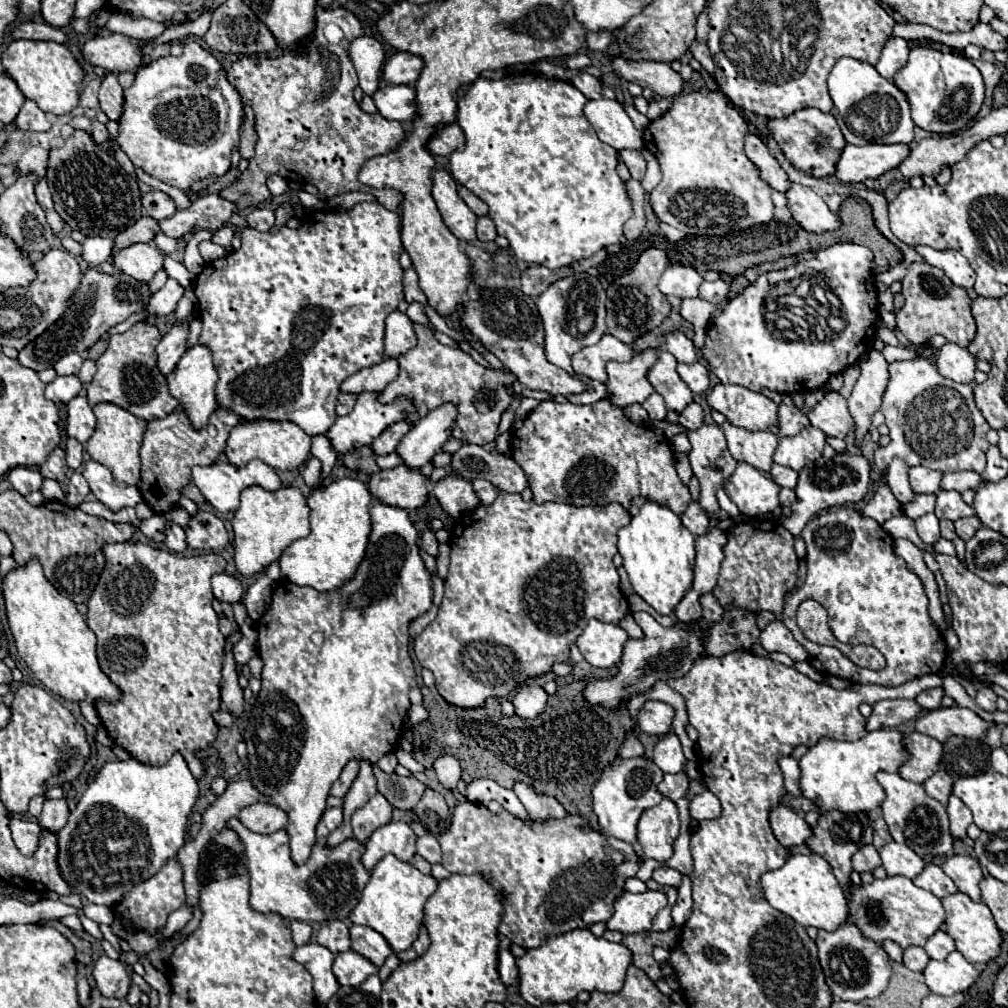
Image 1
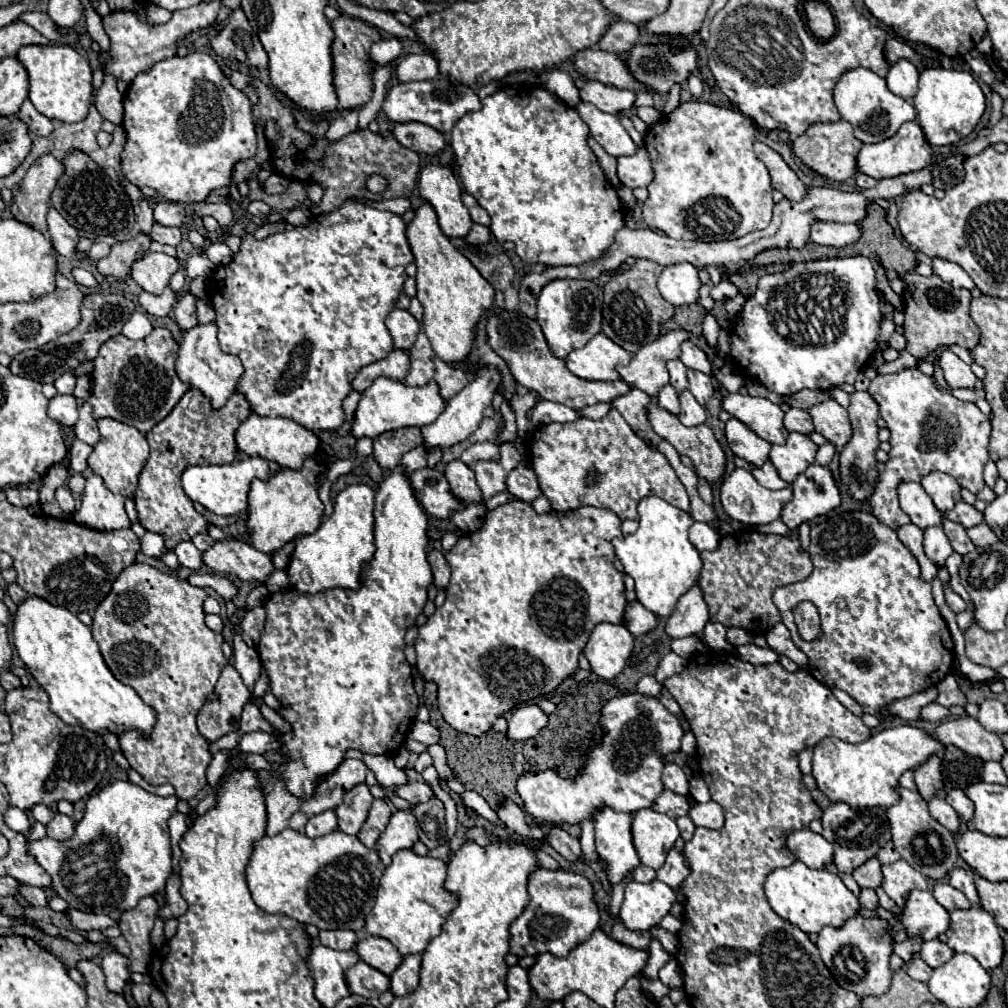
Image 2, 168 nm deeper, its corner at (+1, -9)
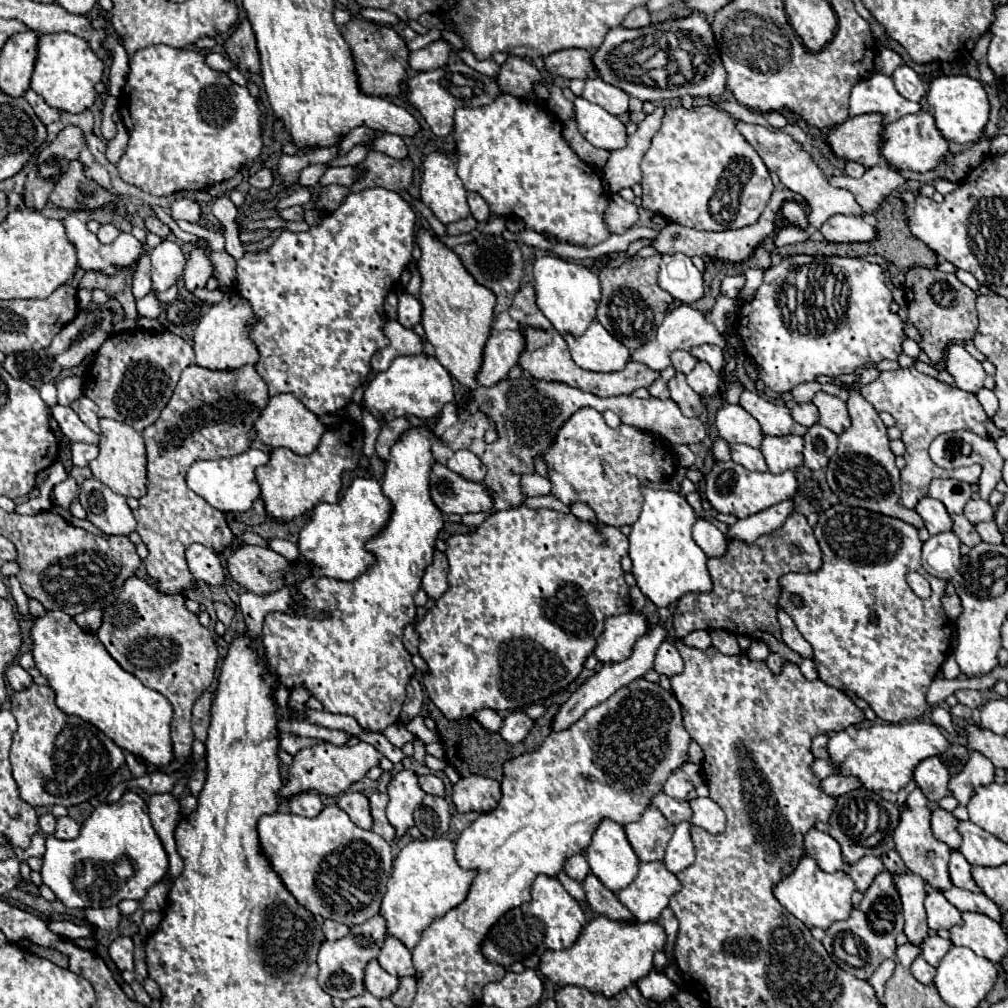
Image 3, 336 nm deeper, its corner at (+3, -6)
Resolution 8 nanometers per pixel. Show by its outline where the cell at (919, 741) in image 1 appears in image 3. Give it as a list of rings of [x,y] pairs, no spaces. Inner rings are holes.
[[[936,756],[926,758],[916,766],[914,780],[916,780],[918,788],[924,792],[924,796],[934,804],[944,796],[950,796],[950,790],[948,790],[950,774],[948,774],[946,766],[940,762],[940,758],[936,758]]]

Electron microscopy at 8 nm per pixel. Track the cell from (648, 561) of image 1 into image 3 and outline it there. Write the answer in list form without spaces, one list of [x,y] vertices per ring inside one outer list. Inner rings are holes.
[[[642,488],[642,496],[644,496],[644,502],[642,502],[640,518],[632,524],[632,532],[628,536],[630,538],[630,558],[634,564],[632,574],[636,578],[638,588],[656,606],[670,606],[688,592],[710,592],[712,580],[710,580],[710,572],[706,568],[708,556],[702,552],[702,548],[692,538],[692,526],[696,522],[694,508],[686,502],[684,496],[680,496],[678,492],[672,492],[672,490]]]

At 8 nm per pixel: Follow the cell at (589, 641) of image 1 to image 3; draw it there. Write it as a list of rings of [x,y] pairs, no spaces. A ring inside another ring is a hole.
[[[626,612],[620,616],[610,616],[606,620],[606,630],[598,638],[594,656],[600,662],[622,662],[632,654],[638,638],[648,632],[648,618],[640,612]]]

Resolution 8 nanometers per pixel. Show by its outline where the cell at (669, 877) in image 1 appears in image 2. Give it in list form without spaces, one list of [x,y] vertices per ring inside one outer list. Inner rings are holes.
[[[678,839],[674,849],[668,851],[666,863],[658,869],[658,879],[662,883],[666,883],[672,889],[678,889],[682,885],[682,881],[688,877],[688,869],[684,865],[684,857],[682,857],[682,849],[684,849],[684,841]]]

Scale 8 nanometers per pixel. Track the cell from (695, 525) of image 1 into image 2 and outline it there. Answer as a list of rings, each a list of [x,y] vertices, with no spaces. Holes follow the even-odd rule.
[[[692,523],[690,527],[690,543],[698,551],[714,551],[718,547],[720,535],[706,523]]]

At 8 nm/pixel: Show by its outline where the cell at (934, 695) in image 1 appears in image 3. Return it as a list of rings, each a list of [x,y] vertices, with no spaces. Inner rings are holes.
[[[958,690],[956,696],[958,696],[958,702],[968,708],[980,708],[984,702],[984,698],[978,690]]]

